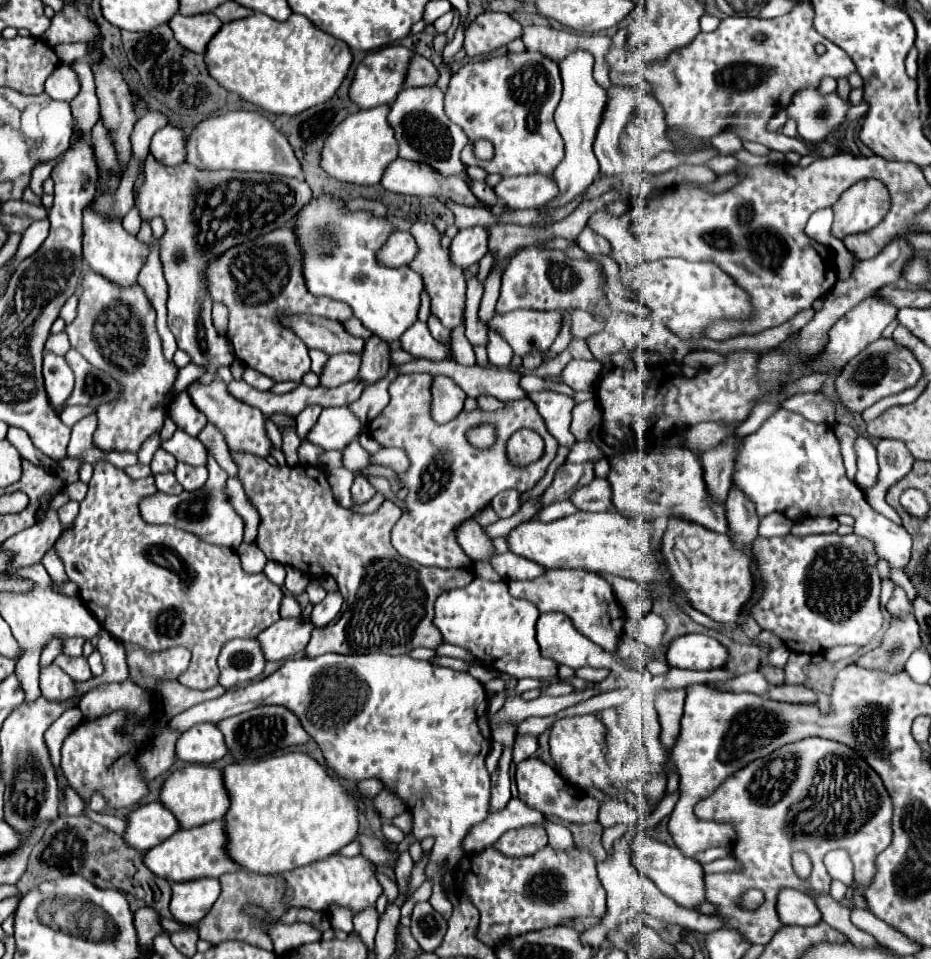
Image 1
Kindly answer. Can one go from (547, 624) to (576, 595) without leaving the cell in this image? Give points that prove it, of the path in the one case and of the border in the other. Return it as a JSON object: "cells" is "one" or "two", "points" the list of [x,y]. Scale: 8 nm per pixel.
{"cells":"two","points":[[539,614],[563,613],[584,637],[587,637],[606,651],[615,652]]}

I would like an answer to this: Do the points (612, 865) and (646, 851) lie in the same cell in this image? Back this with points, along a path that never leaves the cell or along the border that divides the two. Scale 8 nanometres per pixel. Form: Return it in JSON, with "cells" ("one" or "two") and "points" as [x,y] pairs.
{"cells":"two","points":[[646,834],[640,835],[632,846],[633,862],[642,875],[653,881],[654,885],[664,895],[673,899]]}

